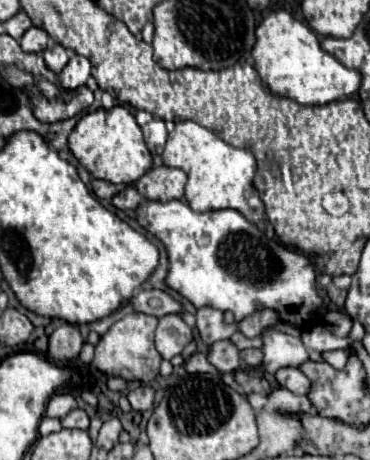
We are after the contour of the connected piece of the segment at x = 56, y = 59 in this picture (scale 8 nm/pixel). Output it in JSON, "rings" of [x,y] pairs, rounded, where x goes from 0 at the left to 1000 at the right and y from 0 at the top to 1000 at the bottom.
{"rings":[[[135,93],[130,107],[114,115],[114,124],[130,150],[141,150],[146,159],[162,159],[162,150],[173,150],[173,141],[184,137],[184,111],[157,93]]]}

